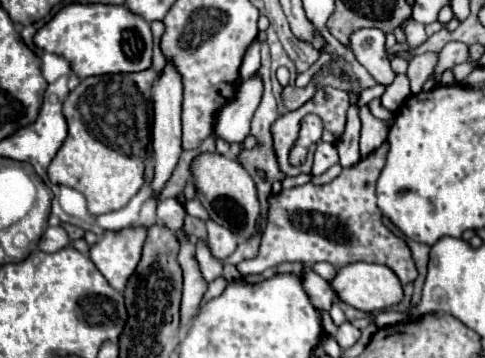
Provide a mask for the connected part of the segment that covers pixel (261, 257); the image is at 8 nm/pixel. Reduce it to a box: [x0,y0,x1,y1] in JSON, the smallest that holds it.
[238,143,418,283]

